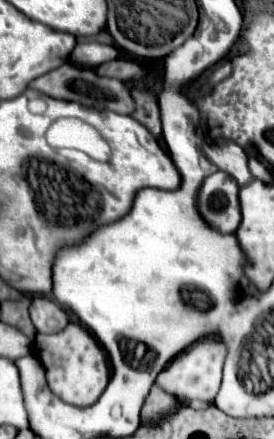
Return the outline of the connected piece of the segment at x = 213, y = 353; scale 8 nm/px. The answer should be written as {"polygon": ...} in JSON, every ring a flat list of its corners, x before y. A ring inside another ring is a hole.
{"polygon":[[203,337,191,347,181,351,169,365,157,375,157,383,171,395,183,399,201,399,211,403,221,385,221,369,227,357,227,347,219,337]]}

